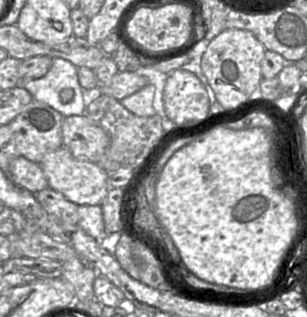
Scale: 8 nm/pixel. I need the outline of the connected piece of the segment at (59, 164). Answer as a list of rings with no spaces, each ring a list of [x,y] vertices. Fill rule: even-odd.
[[[66,147],[47,153],[39,163],[49,188],[77,205],[101,205],[110,189],[108,172],[100,164],[74,156]]]

